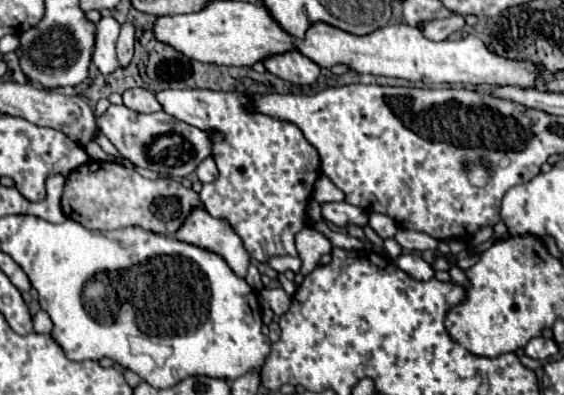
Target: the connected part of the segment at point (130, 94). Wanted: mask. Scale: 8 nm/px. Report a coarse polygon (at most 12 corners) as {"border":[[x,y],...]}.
{"border":[[127,89],[123,105],[137,113],[159,111],[161,105],[147,89]]}

